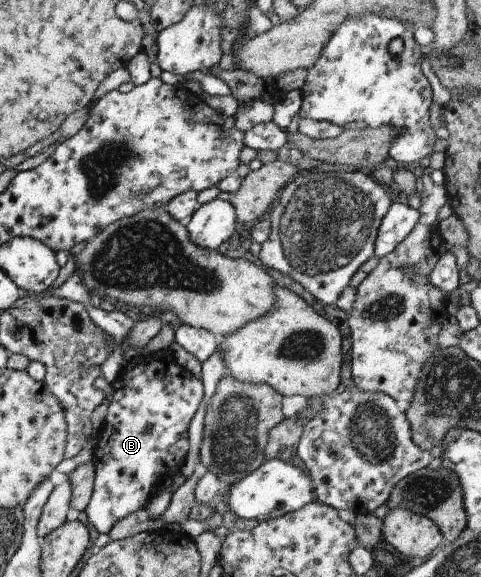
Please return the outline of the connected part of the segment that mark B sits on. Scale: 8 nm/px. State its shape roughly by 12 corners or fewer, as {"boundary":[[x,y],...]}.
{"boundary":[[128,361],[94,440],[87,520],[107,534],[179,473],[204,396]]}

